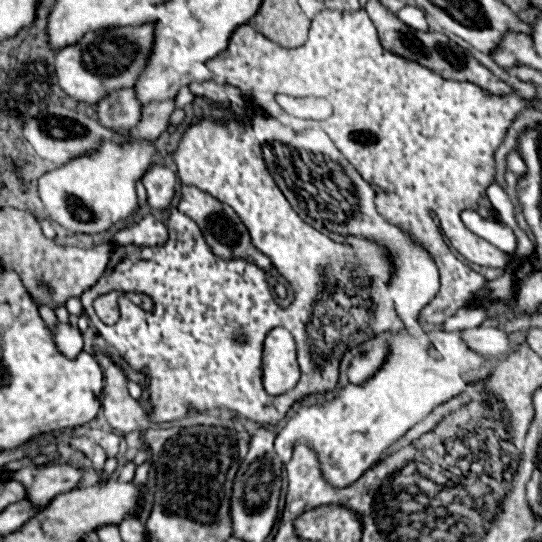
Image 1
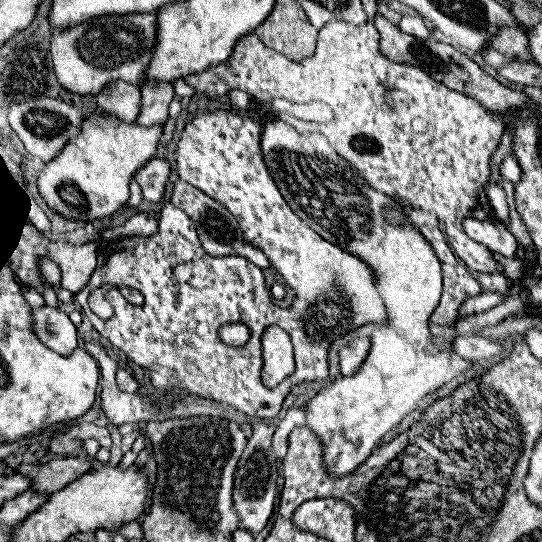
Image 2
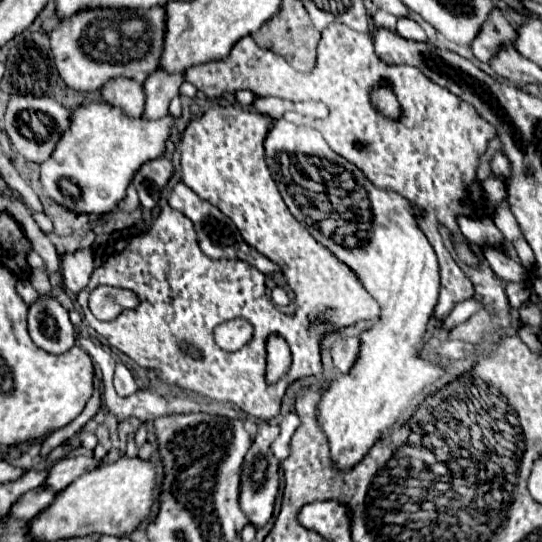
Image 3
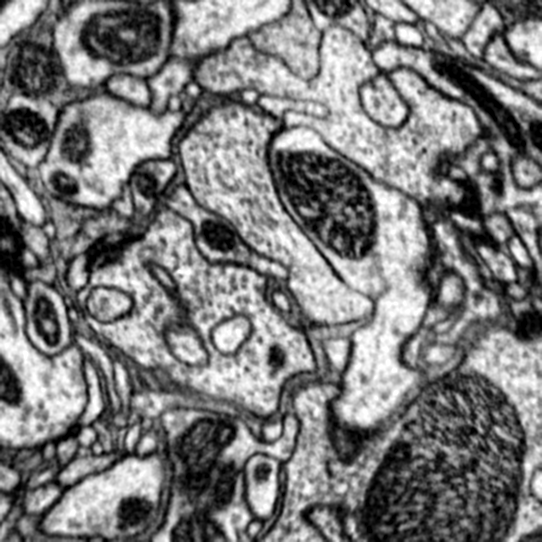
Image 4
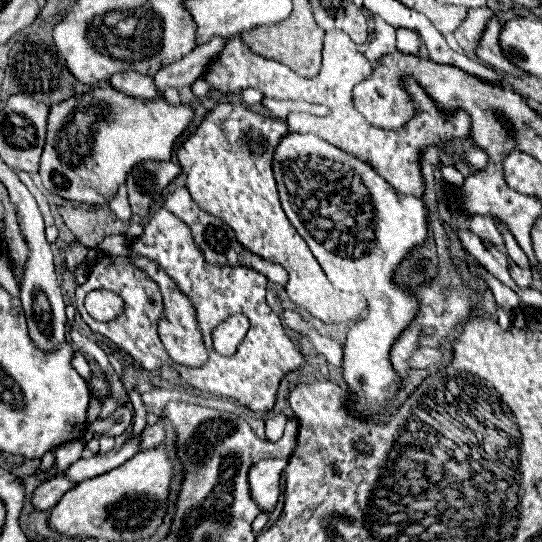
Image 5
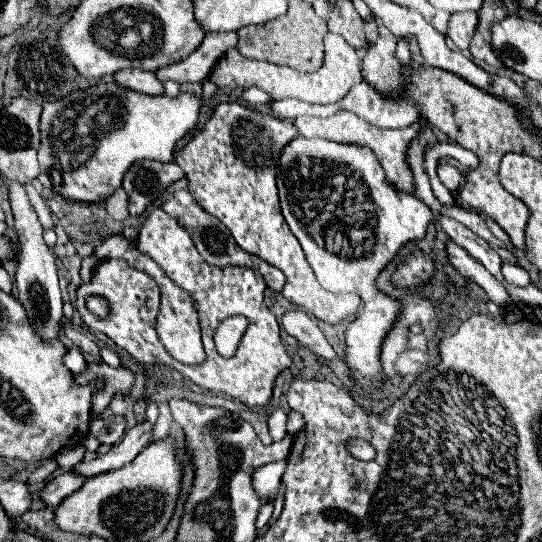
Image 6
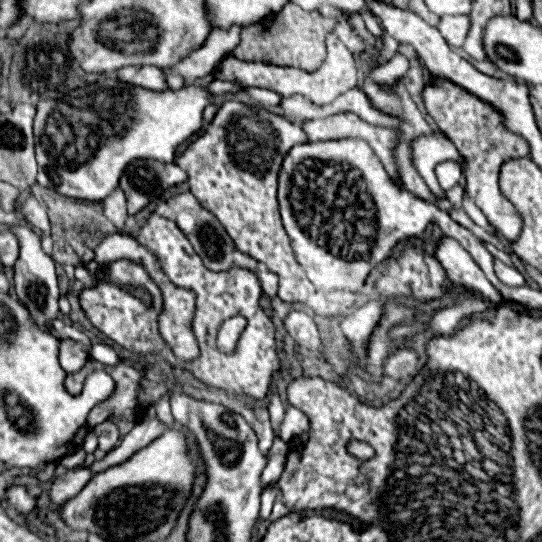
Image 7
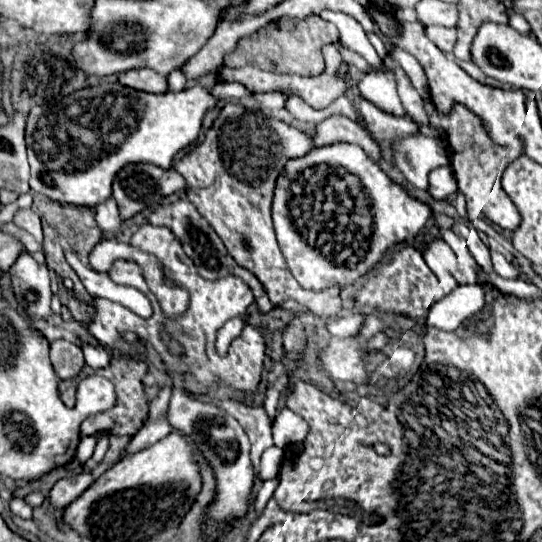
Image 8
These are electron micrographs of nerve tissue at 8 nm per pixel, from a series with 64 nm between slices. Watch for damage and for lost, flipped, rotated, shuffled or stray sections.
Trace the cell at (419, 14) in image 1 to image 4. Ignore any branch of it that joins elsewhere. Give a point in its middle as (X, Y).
(407, 35)

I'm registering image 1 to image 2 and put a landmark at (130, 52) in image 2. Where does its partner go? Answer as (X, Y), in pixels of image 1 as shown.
(135, 58)

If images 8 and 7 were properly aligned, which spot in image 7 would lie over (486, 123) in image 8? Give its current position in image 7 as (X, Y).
(490, 117)

